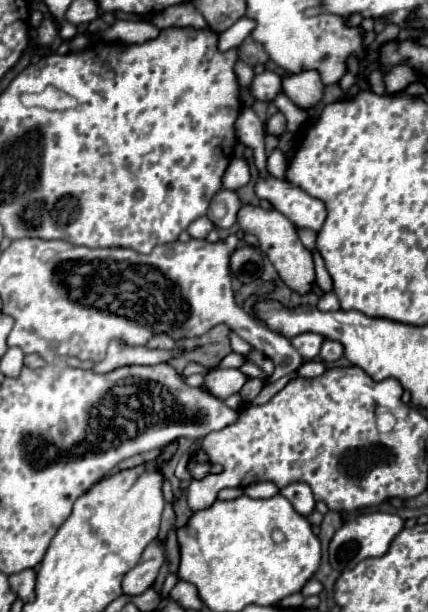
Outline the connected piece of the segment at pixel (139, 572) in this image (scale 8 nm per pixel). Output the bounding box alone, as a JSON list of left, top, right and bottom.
[122,538,166,596]

